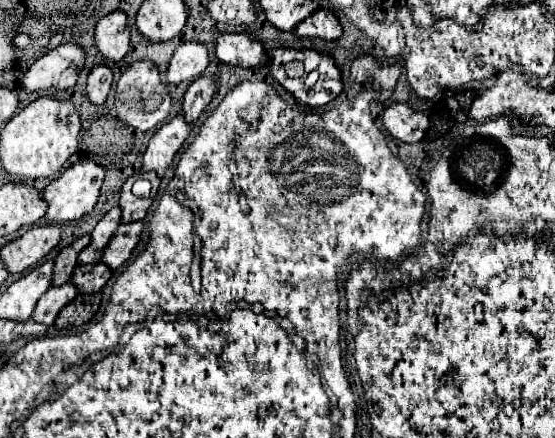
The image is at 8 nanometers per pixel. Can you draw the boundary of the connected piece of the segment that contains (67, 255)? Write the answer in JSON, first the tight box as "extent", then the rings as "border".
{"extent":[53,235,91,285],"border":[[[83,235],[79,239],[75,239],[69,247],[59,251],[59,255],[55,257],[53,285],[63,285],[71,279],[73,269],[77,267],[77,255],[79,255],[79,251],[83,251],[83,247],[87,247],[87,243],[91,243],[91,235]]]}

